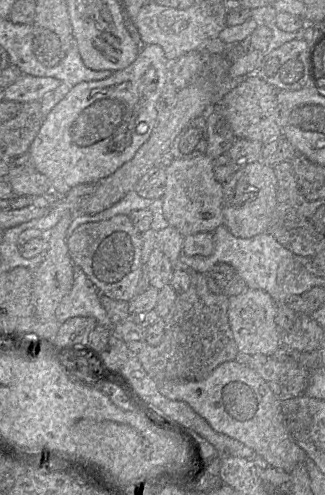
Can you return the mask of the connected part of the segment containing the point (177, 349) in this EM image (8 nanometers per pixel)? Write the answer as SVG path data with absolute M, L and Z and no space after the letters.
M190 272L188 290L179 294L169 313L160 318L164 321L164 337L158 346L151 346L145 341L127 343L129 352L135 354L147 374L156 382L173 382L173 380L201 381L220 364L241 358L237 349L228 318L229 297L225 294L214 294L208 286L204 274Z

